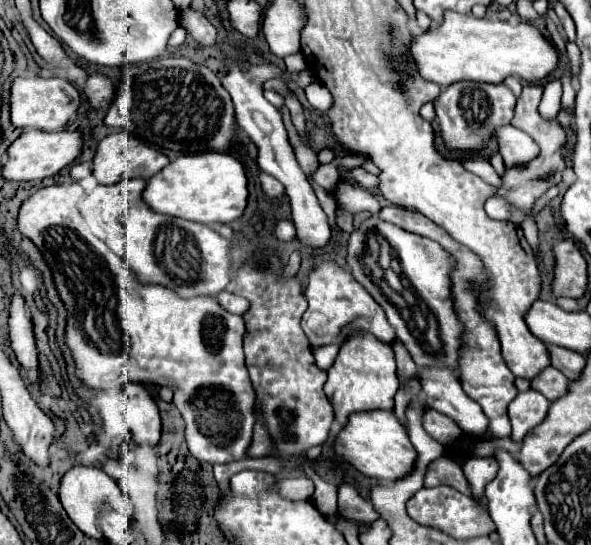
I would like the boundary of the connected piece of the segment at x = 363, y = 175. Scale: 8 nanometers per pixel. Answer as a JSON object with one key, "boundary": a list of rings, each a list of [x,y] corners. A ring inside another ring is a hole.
{"boundary":[[[362,167],[353,168],[350,170],[353,178],[363,188],[377,188],[379,179],[377,176],[367,172]]]}

